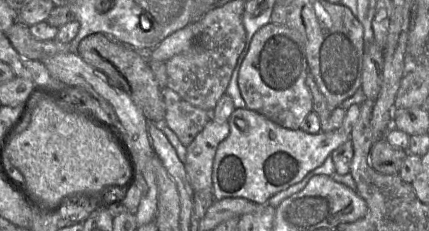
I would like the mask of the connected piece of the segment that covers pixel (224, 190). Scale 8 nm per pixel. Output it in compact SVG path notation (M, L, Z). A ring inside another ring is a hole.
M354 103L352 104L346 111L345 116L343 119L343 123L340 128L337 130L331 131L331 132L319 132L317 134L310 134L302 129L287 129L284 127L279 126L278 124L272 122L265 116L261 115L260 113L250 110L248 108L235 108L233 113L230 115L228 119L229 123L229 134L228 136L219 143L216 153L214 156L214 162L213 162L213 171L212 171L212 183L213 183L213 197L215 200L220 200L223 198L244 198L249 201L252 201L259 205L266 205L269 201L269 199L274 196L275 194L287 189L288 187L300 182L304 179L304 177L316 169L317 167L321 166L324 161L329 157L329 155L341 144L346 142L348 139L350 139L351 131L353 126L355 125L358 117L360 114L360 104Z

